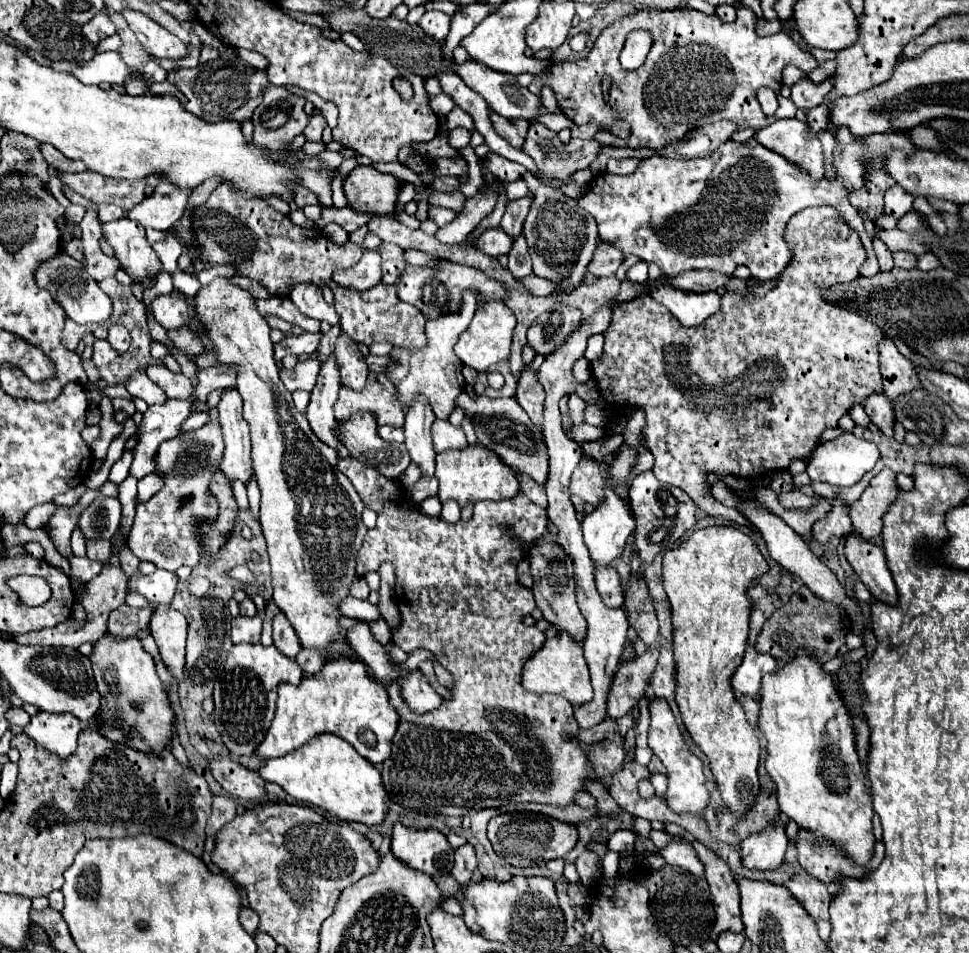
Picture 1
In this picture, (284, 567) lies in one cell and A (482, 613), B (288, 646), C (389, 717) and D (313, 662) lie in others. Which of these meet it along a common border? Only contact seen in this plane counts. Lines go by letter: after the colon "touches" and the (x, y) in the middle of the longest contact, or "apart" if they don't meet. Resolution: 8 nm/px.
A: touches (350, 482)
B: touches (292, 627)
C: touches (342, 655)
D: touches (313, 647)

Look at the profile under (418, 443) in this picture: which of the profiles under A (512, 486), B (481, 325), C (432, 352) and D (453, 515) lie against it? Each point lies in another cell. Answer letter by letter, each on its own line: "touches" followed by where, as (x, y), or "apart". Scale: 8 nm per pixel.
A: touches (435, 464)
B: apart
C: touches (428, 402)
D: apart

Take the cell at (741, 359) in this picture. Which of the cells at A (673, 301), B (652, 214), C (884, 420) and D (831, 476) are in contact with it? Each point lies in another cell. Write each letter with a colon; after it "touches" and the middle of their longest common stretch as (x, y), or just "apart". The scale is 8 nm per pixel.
A: touches (676, 316)
B: touches (841, 217)
C: touches (871, 394)
D: touches (813, 450)

